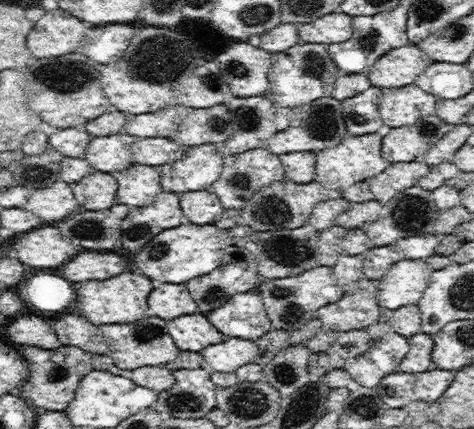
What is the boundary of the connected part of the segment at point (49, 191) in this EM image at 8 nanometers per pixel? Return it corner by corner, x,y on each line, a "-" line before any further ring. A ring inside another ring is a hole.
60,180
44,189
33,190
24,209
36,214
44,224
59,222
80,209
72,188

